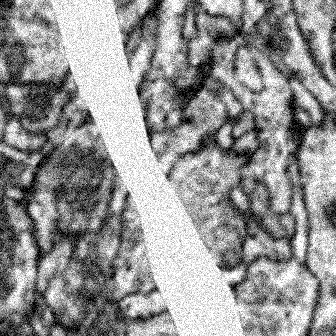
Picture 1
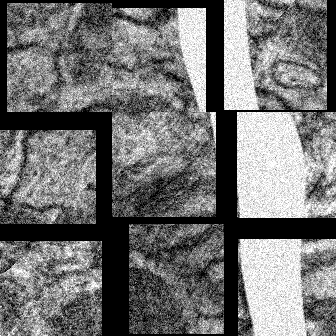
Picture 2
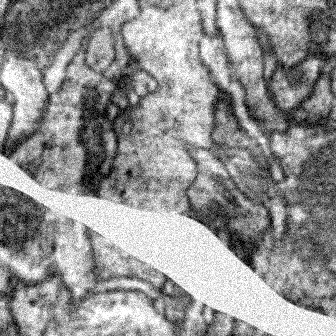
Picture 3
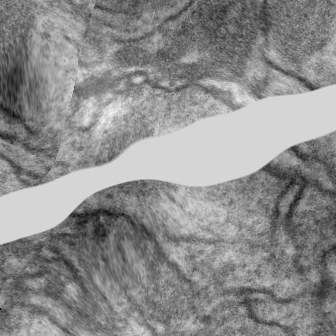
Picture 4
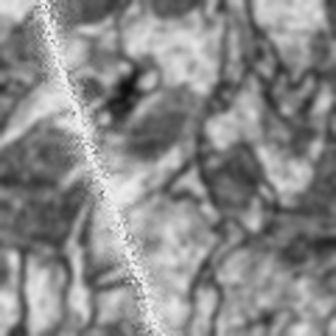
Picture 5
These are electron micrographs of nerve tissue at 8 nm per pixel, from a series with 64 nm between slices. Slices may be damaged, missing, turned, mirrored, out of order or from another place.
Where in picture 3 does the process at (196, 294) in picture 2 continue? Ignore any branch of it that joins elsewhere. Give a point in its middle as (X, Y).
(320, 103)

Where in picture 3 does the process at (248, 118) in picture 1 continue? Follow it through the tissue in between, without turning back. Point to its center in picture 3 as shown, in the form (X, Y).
(120, 98)

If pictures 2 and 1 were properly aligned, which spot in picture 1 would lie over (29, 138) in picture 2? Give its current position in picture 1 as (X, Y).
(233, 264)

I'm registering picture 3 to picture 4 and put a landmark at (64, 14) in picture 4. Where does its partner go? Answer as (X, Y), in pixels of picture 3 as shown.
(127, 28)

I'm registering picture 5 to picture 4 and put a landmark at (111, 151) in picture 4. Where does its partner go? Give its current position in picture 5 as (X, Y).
(169, 113)

